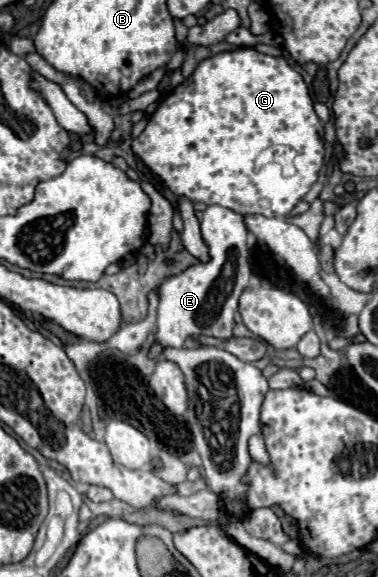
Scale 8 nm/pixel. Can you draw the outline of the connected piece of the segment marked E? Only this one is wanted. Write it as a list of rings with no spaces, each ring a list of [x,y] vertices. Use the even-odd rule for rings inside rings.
[[[210,205],[204,211],[200,229],[210,259],[206,263],[190,265],[186,271],[166,279],[164,285],[160,285],[160,305],[156,321],[158,331],[156,345],[150,349],[150,357],[158,357],[164,347],[182,347],[186,337],[192,335],[232,339],[238,299],[252,279],[250,251],[246,247],[248,231],[244,227],[242,215],[220,205]]]

